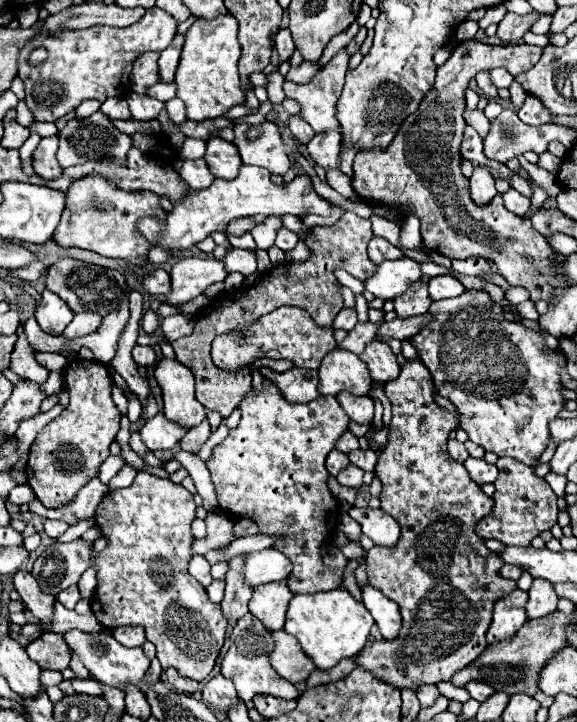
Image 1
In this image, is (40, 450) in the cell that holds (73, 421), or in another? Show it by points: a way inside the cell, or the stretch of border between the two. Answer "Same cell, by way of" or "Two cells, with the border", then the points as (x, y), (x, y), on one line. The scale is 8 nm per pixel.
Same cell, by way of (61, 440)

